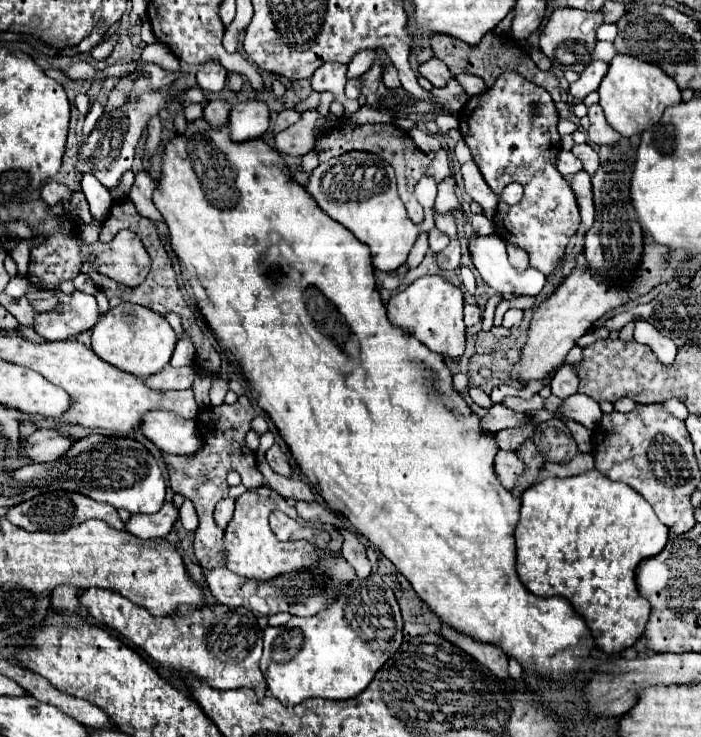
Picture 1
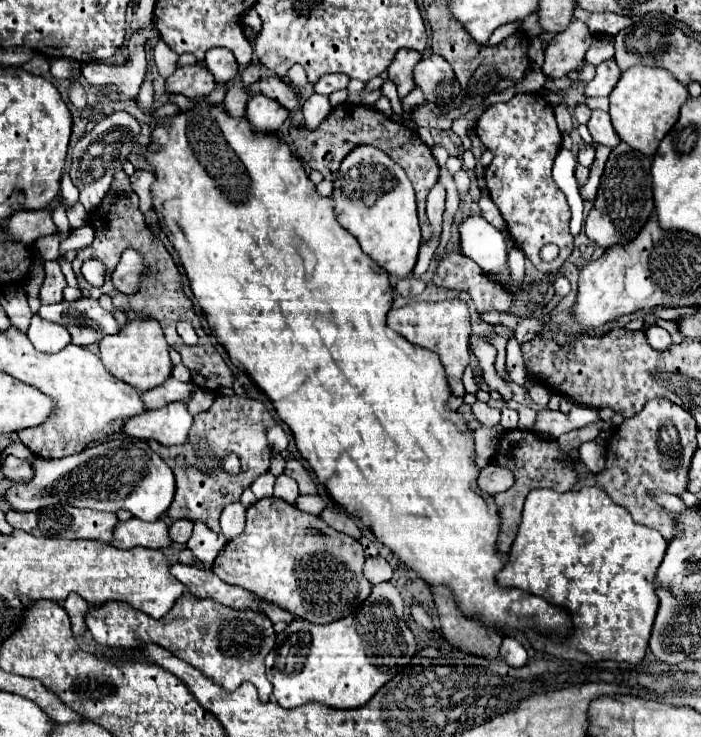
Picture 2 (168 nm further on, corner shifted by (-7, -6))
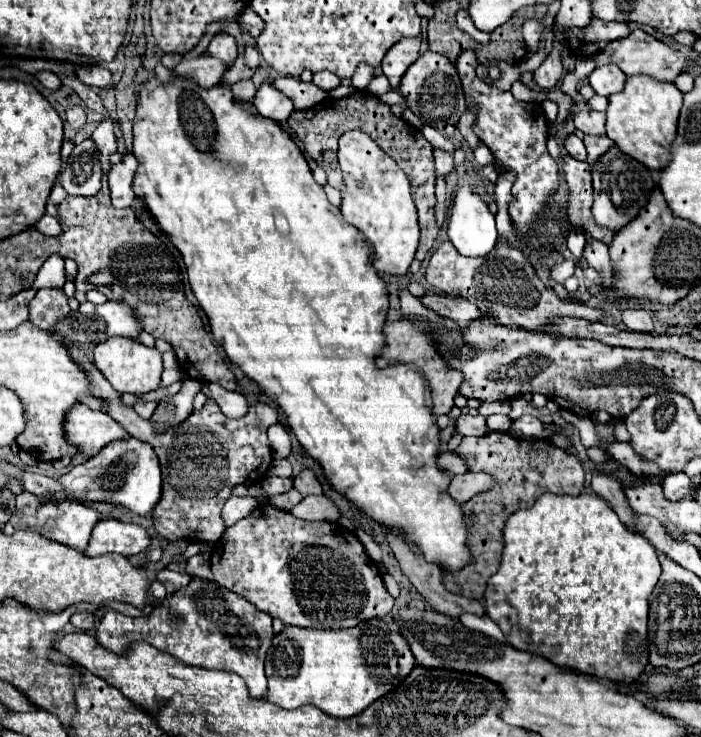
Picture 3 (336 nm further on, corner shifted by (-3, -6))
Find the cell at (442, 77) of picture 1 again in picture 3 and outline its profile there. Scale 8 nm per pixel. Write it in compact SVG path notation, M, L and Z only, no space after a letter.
M432 51L422 53L412 63L412 67L408 67L408 73L404 73L400 81L400 93L404 95L412 113L422 121L422 125L430 125L442 131L444 135L454 133L458 119L466 111L466 99L464 99L464 91L462 91L456 67L448 57L440 53L432 53Z

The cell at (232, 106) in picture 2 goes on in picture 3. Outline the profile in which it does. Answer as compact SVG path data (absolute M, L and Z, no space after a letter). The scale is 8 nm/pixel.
M248 79L248 81L238 81L232 85L232 91L234 91L234 97L236 99L242 99L242 101L252 101L254 95L256 95L256 87L254 83Z

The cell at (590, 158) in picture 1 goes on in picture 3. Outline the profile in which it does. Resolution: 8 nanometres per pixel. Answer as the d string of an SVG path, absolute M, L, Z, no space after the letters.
M572 133L572 135L568 135L568 137L564 139L564 147L566 147L568 155L572 155L574 159L586 161L586 147L584 147L582 139L580 139L580 137L576 137L574 133Z

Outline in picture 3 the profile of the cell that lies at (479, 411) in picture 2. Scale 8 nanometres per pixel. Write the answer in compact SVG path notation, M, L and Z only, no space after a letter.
M460 415L456 421L456 431L466 437L466 435L474 435L474 437L482 437L486 435L486 419L482 415Z

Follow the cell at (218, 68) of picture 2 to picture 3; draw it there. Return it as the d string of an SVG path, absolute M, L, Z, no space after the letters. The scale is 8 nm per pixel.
M220 31L220 33L216 33L214 39L210 41L208 53L210 53L212 57L218 57L218 59L224 61L224 63L234 63L236 57L238 57L236 39L234 39L232 35L228 35L226 31Z

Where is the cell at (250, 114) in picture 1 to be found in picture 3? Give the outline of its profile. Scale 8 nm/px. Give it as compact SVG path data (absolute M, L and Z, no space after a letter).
M262 83L254 97L254 107L262 117L274 121L286 121L294 111L294 103L282 91L278 91L272 83Z

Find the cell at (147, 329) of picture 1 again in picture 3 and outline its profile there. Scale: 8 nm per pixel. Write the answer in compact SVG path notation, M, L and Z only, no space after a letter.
M110 337L104 343L98 343L94 349L94 365L100 369L100 373L112 383L112 387L118 393L130 393L130 395L144 395L150 391L156 391L160 387L160 375L162 375L162 355L158 349L150 349L138 341L132 339L116 339Z

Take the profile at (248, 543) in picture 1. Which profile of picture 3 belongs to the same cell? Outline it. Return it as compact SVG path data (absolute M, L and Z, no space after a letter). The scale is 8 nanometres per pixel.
M262 503L258 505L248 517L240 519L236 525L228 527L222 535L220 541L214 543L214 549L212 549L212 557L210 557L210 565L212 565L212 573L214 573L214 581L240 593L242 597L246 597L256 609L268 613L270 617L276 617L280 619L284 625L296 625L296 627L316 627L316 629L350 629L350 627L356 627L368 619L382 619L392 607L394 607L394 599L390 597L390 593L386 591L384 583L382 583L382 575L376 567L376 563L370 561L370 557L366 555L362 543L358 541L358 537L348 531L346 527L342 527L340 523L326 523L326 521L302 521L302 519L296 519L292 513L286 513L286 511L280 511L276 507L272 507L270 503Z

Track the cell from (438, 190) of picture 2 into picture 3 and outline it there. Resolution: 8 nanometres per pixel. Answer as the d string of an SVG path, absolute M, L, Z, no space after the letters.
M434 149L434 161L436 161L436 173L446 175L454 169L454 155L442 149Z

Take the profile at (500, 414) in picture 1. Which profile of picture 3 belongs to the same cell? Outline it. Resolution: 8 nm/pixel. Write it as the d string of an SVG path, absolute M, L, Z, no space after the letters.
M442 453L436 459L436 465L438 465L438 469L446 471L448 475L464 475L464 473L468 473L468 469L464 469L464 461L460 461L460 457L456 457L454 453Z

